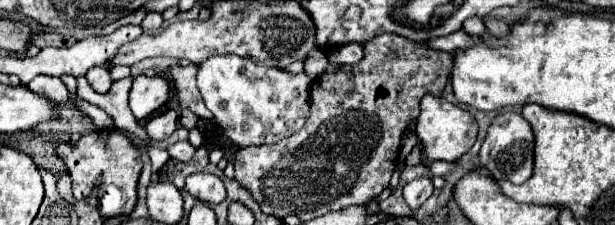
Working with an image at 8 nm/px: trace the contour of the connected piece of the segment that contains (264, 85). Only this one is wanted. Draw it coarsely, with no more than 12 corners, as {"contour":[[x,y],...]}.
{"contour":[[234,54],[198,66],[198,90],[238,146],[308,120],[312,78]]}

